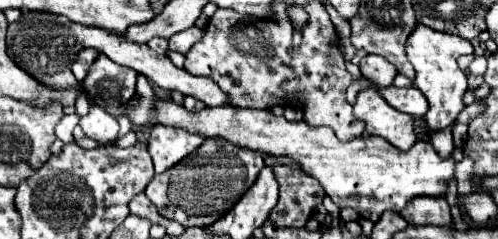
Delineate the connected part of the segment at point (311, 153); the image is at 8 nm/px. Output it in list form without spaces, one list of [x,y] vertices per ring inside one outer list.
[[[138,74],[136,82],[136,93],[141,94],[141,102],[137,108],[133,110],[127,110],[129,118],[139,126],[139,124],[145,124],[149,122],[149,108],[155,104],[157,108],[157,118],[155,122],[159,124],[167,124],[167,126],[185,126],[187,130],[191,132],[199,132],[203,134],[205,138],[211,138],[211,136],[223,136],[225,140],[231,140],[235,146],[243,146],[243,148],[251,148],[251,150],[259,150],[259,152],[265,152],[265,154],[273,154],[273,156],[291,156],[295,158],[301,166],[303,166],[303,172],[307,172],[309,176],[317,178],[321,182],[321,186],[325,188],[327,196],[337,202],[339,208],[353,208],[361,218],[367,218],[371,222],[377,222],[381,218],[381,214],[385,210],[395,210],[395,212],[401,212],[415,196],[433,196],[433,198],[439,198],[447,192],[447,184],[451,180],[457,180],[455,178],[455,158],[449,156],[449,158],[441,158],[435,148],[429,144],[429,142],[417,142],[411,150],[403,152],[395,146],[391,146],[385,138],[379,138],[379,136],[371,136],[371,134],[363,134],[359,138],[353,138],[349,142],[341,142],[331,128],[327,126],[321,126],[321,128],[313,128],[313,126],[307,126],[305,122],[287,122],[285,116],[273,116],[271,110],[243,110],[243,108],[231,108],[231,106],[221,106],[221,108],[203,108],[201,112],[193,114],[193,112],[187,112],[183,106],[175,104],[175,102],[163,102],[155,96],[149,80]]]

